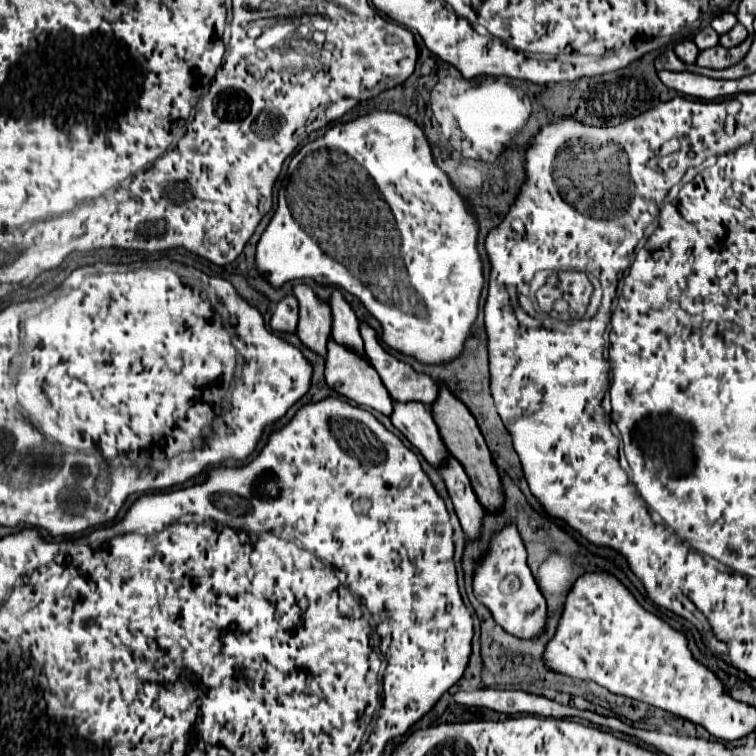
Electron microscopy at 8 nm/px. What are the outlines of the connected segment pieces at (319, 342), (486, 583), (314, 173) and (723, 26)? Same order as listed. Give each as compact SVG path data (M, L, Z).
M304 284L294 286L294 296L300 302L300 322L296 332L300 342L312 352L326 356L326 344L332 332L332 310Z
M514 524L506 526L492 538L490 550L478 562L474 574L474 594L492 612L498 626L516 638L538 638L546 630L548 608L546 598L538 590L538 584L526 564L526 548Z
M370 112L366 116L358 116L344 124L334 124L322 136L302 146L294 158L290 160L286 178L278 190L278 206L276 212L262 232L256 244L256 270L272 288L282 288L286 282L292 280L314 280L322 286L334 286L338 290L346 290L348 294L356 296L364 308L380 322L382 326L382 340L396 352L404 356L416 358L420 364L440 366L460 358L466 340L470 338L472 324L478 316L478 302L484 288L484 272L482 272L482 258L478 254L478 218L474 206L462 196L456 186L450 182L448 174L434 164L434 154L424 130L410 118L396 114L396 112Z
M722 12L720 16L716 16L716 18L712 20L712 28L714 28L718 34L726 34L728 30L734 28L736 22L738 22L738 20L736 20L736 16L734 16L732 12Z

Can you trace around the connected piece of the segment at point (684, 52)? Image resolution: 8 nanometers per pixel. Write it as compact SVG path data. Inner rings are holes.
M684 40L684 42L676 44L676 46L674 46L674 52L676 52L676 56L678 56L682 62L686 62L686 64L694 64L694 62L696 62L696 56L698 56L698 48L694 46L692 40Z

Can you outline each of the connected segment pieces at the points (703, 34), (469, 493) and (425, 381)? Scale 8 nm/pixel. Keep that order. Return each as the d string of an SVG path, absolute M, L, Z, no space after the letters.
M706 26L704 30L700 30L700 32L696 34L694 42L696 42L696 46L698 46L700 50L706 50L706 48L716 46L716 44L718 44L718 38L720 38L720 36L718 36L710 26Z
M450 458L442 468L440 474L446 482L448 494L452 498L454 510L460 518L460 524L468 536L468 540L480 540L482 536L482 520L484 520L484 508L478 502L470 478L466 476L464 468L458 464L458 460Z
M362 324L360 332L362 332L366 354L374 366L374 370L382 378L384 386L388 388L390 396L396 402L404 402L404 404L422 402L424 406L430 408L438 398L438 384L432 378L428 378L426 374L414 372L406 362L388 354L382 348L382 344L378 342L376 332L368 324Z

